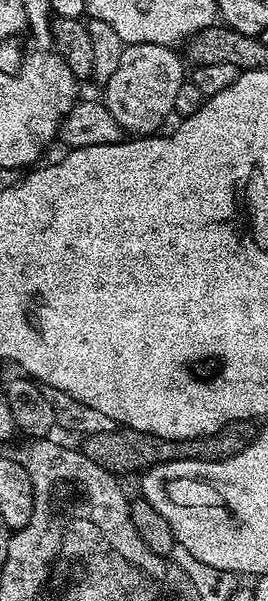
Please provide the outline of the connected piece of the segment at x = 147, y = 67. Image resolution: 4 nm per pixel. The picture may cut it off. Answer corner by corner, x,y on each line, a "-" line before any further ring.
162,42
125,45
114,76
102,86
104,107
129,135
155,135
168,113
171,115
175,111
176,101
186,86
186,62
172,50
175,49
171,45

